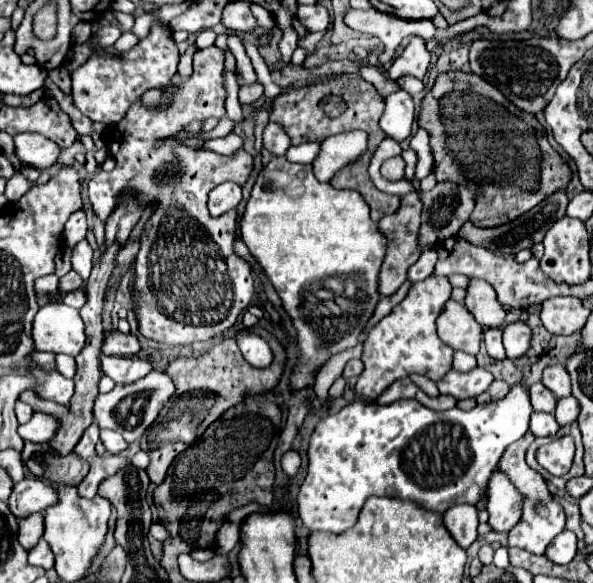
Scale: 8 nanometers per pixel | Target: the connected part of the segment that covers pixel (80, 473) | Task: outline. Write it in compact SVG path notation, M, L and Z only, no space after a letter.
M25 443L23 449L23 463L27 469L49 483L63 483L63 485L79 485L85 475L89 473L89 463L83 461L75 451L69 455L57 455L49 447L49 443Z

